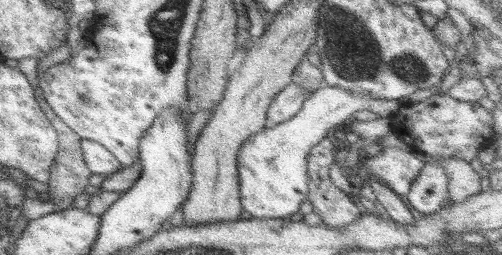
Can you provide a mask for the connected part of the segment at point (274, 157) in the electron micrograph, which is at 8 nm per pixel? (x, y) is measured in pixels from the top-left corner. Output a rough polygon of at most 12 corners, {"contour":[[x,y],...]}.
{"contour":[[322,85],[236,154],[241,209],[286,219],[307,195],[306,155],[385,101]]}

